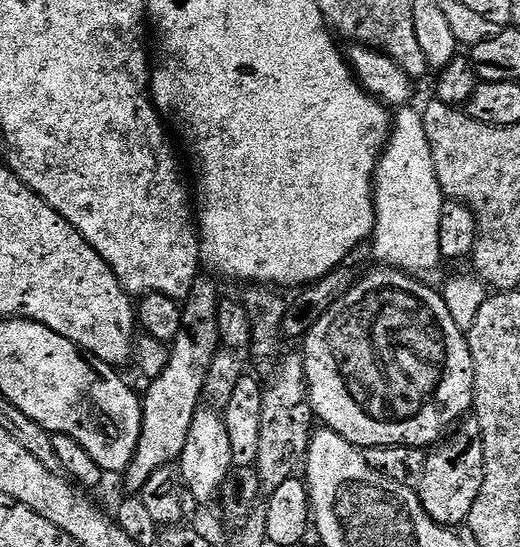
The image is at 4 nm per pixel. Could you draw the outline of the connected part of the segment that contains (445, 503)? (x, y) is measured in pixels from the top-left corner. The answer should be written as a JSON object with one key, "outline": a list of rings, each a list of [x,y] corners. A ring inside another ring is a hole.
{"outline":[[[452,441],[448,449],[436,447],[427,454],[428,465],[418,492],[427,516],[441,527],[463,526],[484,486],[484,462],[472,441]],[[476,449],[476,453],[474,452]]]}

